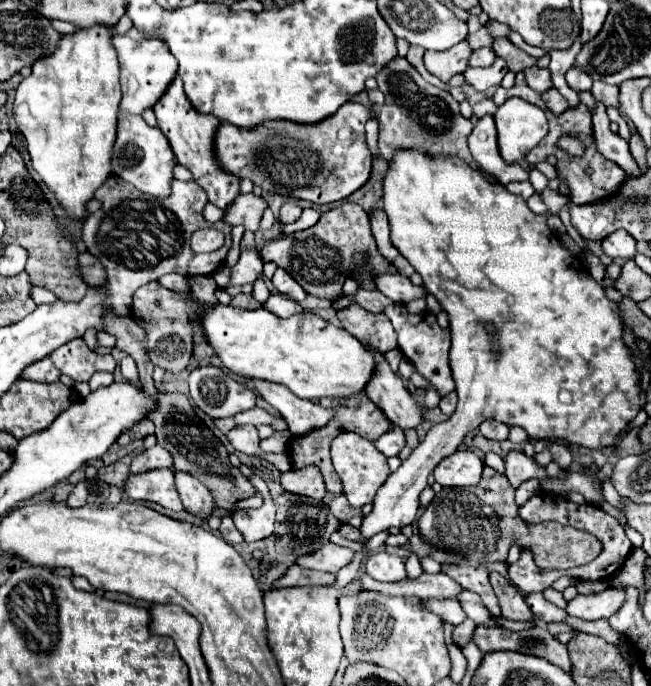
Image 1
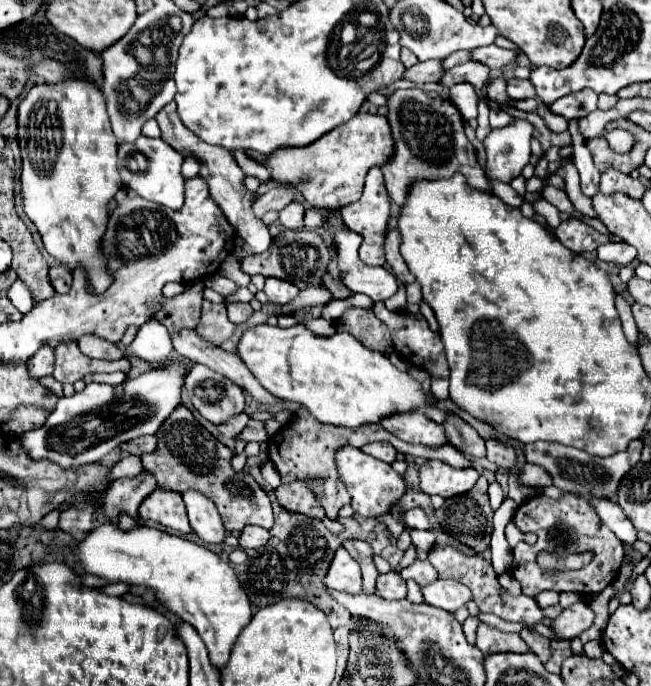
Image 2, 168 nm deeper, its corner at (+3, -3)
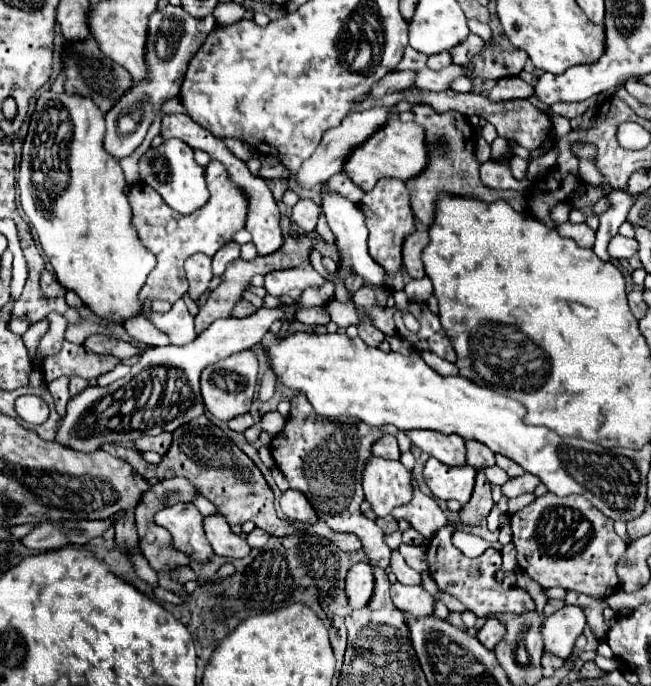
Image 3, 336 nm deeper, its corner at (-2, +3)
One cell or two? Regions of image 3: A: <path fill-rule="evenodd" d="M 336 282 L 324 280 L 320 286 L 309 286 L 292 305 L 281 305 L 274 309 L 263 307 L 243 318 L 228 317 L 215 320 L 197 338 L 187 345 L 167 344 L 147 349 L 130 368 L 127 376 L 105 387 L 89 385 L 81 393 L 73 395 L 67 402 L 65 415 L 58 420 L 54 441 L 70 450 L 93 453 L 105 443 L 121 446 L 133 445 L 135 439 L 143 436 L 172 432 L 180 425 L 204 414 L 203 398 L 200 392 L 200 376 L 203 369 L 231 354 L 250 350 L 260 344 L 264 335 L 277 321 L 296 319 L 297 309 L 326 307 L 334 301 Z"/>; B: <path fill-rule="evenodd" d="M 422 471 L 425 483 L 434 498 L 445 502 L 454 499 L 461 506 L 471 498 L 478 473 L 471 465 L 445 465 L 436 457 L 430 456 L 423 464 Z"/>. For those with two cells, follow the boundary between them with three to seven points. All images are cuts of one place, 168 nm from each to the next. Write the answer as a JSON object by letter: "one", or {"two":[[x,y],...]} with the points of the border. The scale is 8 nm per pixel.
{"A":"one","B":"one"}

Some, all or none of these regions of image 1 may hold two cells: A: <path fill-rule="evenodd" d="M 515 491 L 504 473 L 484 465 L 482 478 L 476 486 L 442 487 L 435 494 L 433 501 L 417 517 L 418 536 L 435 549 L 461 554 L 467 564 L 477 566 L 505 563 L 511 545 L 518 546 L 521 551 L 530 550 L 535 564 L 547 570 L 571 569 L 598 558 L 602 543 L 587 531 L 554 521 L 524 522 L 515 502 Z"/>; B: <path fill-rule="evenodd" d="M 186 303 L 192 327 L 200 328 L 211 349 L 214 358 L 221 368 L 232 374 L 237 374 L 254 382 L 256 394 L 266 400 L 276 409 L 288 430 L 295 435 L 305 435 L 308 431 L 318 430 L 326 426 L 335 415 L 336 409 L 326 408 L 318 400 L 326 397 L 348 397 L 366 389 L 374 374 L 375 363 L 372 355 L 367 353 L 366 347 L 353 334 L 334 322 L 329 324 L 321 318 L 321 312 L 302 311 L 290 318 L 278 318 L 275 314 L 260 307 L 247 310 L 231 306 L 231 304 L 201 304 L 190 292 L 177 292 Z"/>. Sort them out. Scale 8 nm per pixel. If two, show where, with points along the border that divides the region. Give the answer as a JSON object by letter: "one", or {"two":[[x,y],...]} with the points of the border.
{"A":"one","B":{"two":[[253,381],[255,379],[262,379],[280,383],[300,398],[304,397],[317,401]]}}

